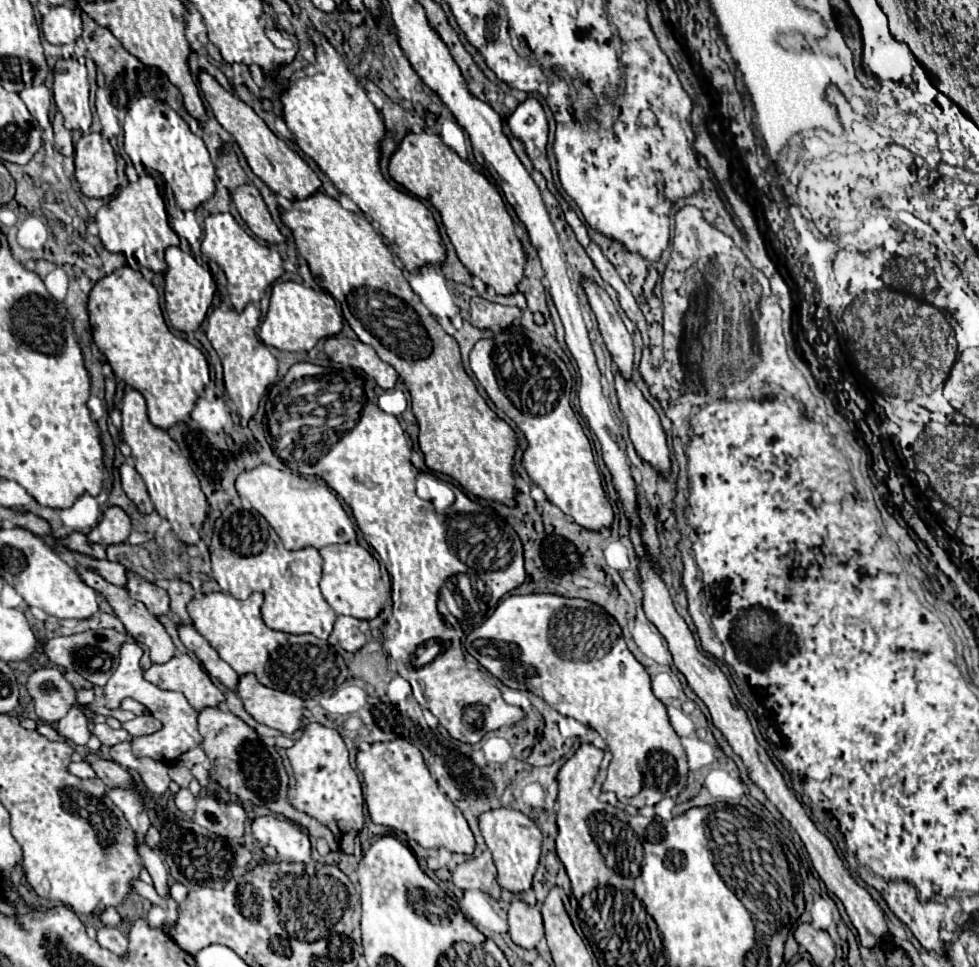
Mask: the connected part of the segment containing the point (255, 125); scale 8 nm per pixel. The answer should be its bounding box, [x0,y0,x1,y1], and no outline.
[198,72,322,200]

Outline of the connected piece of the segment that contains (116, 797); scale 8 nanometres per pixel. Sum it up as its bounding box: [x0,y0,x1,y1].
[107,788,150,840]

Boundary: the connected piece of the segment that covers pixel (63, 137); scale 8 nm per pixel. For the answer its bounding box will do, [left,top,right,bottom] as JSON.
[52,107,74,156]

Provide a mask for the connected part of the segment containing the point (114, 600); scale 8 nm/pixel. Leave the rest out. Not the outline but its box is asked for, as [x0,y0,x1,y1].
[76,570,176,664]

